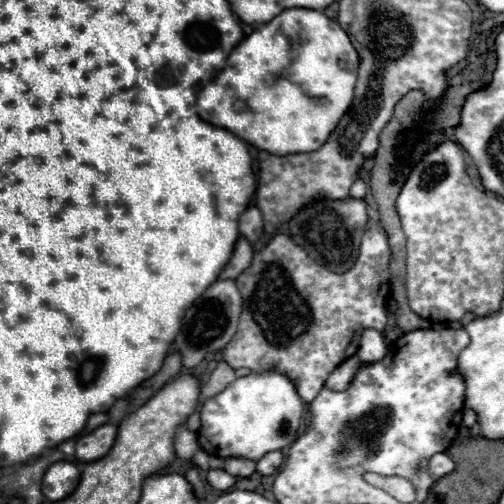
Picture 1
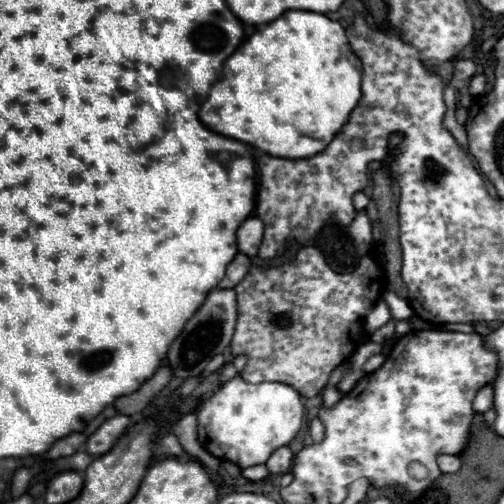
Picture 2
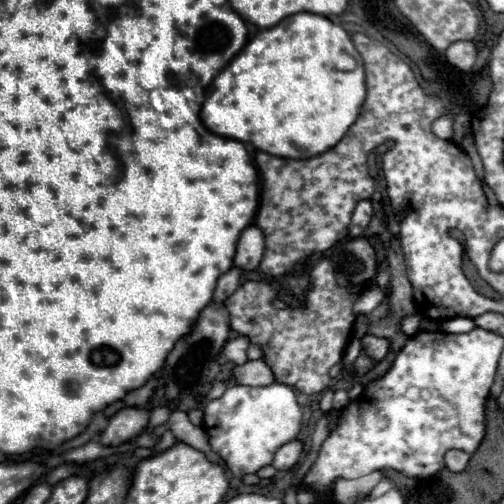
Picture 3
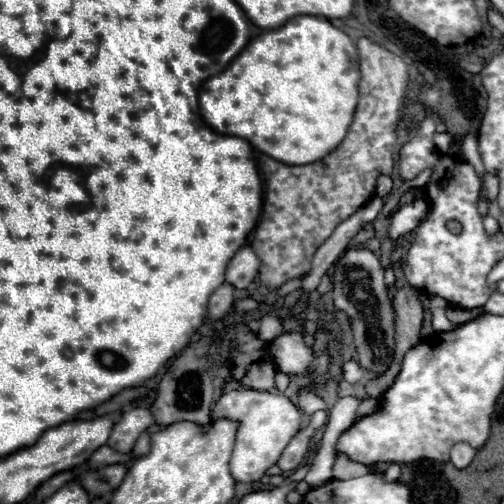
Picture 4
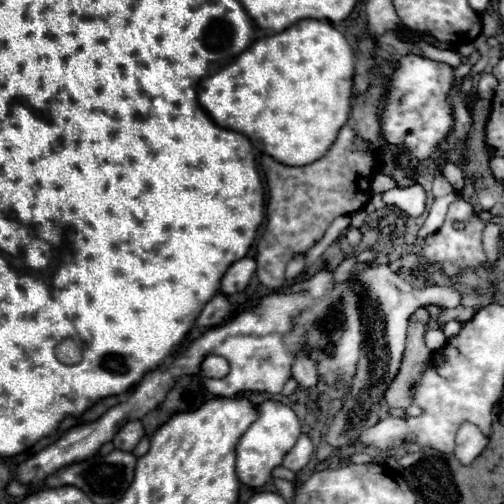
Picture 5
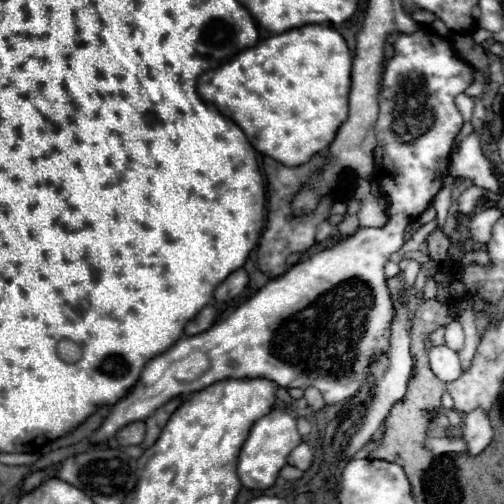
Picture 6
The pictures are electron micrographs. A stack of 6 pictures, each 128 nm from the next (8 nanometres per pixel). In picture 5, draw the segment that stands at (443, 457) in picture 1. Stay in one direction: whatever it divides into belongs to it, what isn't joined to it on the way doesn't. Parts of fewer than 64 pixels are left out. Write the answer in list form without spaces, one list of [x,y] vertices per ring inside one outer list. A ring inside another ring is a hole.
[[[462,424],[462,428],[456,434],[456,450],[454,456],[462,464],[470,464],[488,444],[488,438],[478,430],[474,424]]]

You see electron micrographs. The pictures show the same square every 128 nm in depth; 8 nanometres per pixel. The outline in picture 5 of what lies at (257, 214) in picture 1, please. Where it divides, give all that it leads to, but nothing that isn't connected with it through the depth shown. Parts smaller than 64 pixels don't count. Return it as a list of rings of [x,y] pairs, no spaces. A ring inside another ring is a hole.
[[[244,256],[242,260],[236,260],[236,262],[226,270],[226,274],[224,274],[224,278],[222,278],[222,292],[224,292],[226,296],[236,294],[236,292],[242,292],[242,290],[248,286],[248,282],[250,282],[250,278],[252,278],[254,272],[256,272],[256,262],[254,262],[254,258]]]

